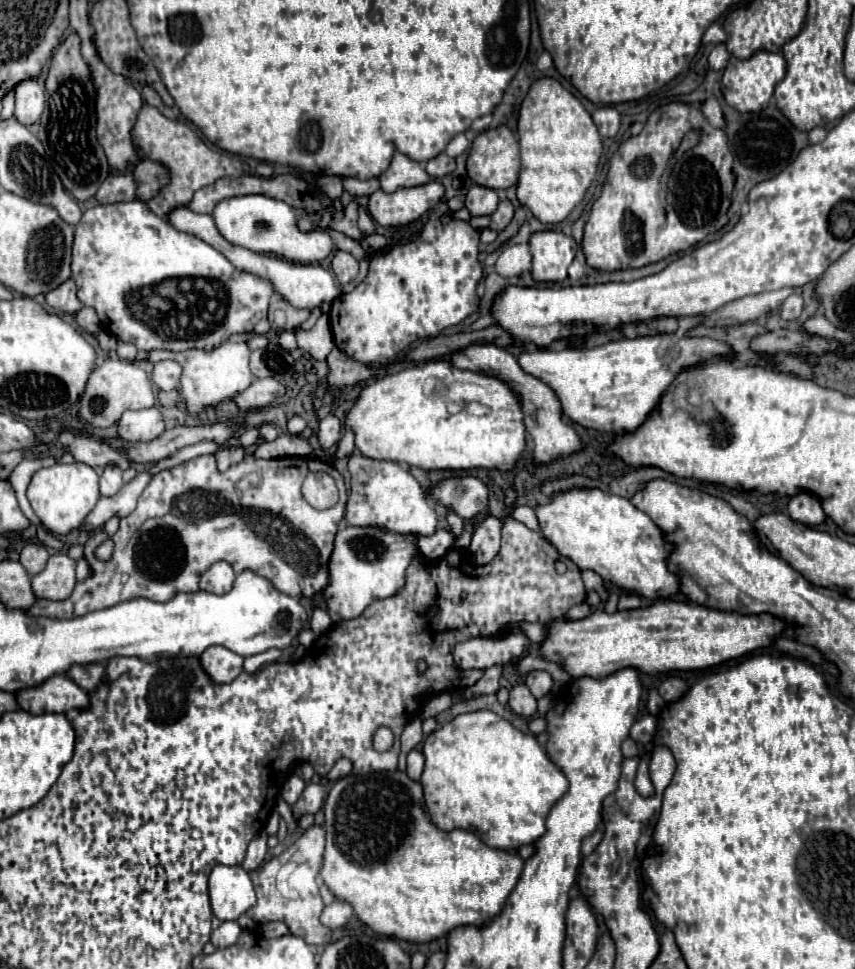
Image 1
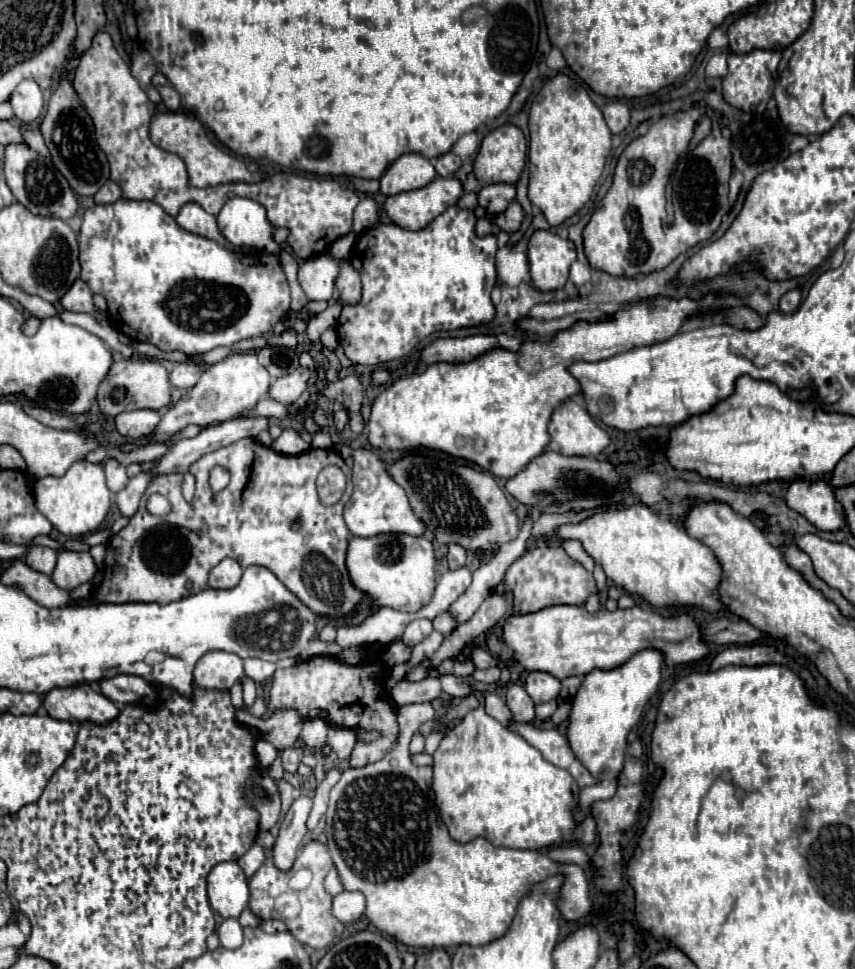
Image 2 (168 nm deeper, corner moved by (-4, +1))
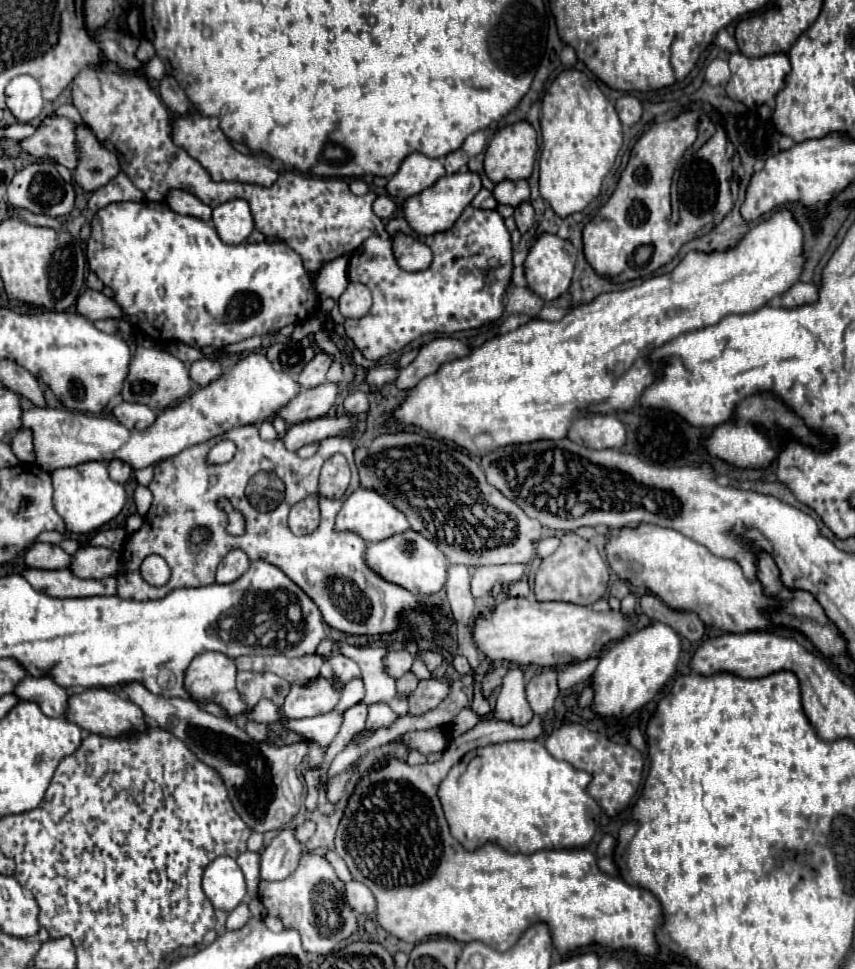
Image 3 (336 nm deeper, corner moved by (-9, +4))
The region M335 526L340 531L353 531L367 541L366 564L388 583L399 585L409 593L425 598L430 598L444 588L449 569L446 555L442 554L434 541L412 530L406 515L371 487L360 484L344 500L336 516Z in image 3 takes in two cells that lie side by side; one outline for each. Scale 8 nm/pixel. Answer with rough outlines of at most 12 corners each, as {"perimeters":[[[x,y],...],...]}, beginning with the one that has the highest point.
{"perimeters":[[[362,484],[336,516],[367,542],[410,529],[402,511]],[[411,528],[366,542],[365,561],[388,583],[425,598],[449,562]]]}

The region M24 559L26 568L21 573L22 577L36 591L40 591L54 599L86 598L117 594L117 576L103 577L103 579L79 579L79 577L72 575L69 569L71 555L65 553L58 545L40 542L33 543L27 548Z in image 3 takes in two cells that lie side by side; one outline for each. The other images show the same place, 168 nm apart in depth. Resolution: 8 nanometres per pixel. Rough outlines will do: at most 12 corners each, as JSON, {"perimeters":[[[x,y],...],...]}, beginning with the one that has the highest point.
{"perimeters":[[[33,543],[27,568],[69,568],[71,555],[58,545]],[[24,568],[22,577],[54,599],[117,594],[117,576],[79,579],[69,568]]]}

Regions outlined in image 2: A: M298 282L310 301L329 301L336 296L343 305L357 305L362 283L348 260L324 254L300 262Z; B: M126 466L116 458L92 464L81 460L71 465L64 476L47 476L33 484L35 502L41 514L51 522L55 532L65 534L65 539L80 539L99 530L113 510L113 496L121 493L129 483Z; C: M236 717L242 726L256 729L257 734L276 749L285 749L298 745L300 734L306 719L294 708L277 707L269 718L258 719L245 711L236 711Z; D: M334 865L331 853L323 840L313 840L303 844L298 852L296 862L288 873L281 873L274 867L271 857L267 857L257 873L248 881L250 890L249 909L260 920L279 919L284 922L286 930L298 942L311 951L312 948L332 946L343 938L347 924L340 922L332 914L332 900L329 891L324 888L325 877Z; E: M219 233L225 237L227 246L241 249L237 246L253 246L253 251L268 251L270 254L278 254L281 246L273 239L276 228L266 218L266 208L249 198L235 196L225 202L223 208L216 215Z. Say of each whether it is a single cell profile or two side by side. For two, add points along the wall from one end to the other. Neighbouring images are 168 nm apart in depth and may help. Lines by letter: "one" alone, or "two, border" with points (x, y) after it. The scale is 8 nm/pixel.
A: two, border (345, 260), (340, 266), (334, 283), (335, 295)
B: two, border (103, 463), (106, 487), (113, 495)
C: one
D: one
E: one

